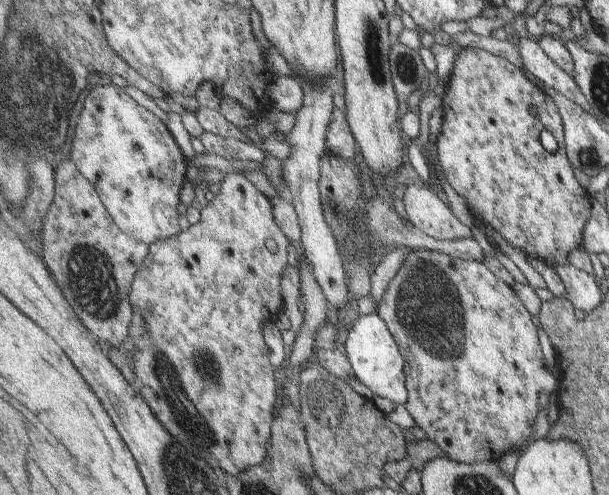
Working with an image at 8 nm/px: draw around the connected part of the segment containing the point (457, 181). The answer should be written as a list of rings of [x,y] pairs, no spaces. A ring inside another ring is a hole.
[[[465,46],[462,47],[456,59],[454,59],[449,78],[446,82],[445,89],[441,95],[441,111],[442,111],[442,126],[440,126],[440,132],[436,137],[437,142],[437,159],[446,178],[446,182],[455,190],[461,197],[464,198],[465,203],[468,206],[469,212],[474,218],[480,218],[475,222],[481,226],[481,224],[488,224],[488,228],[493,228],[506,240],[516,247],[516,250],[520,250],[525,256],[531,256],[536,258],[550,266],[554,265],[568,265],[566,264],[566,256],[574,250],[574,248],[583,248],[583,230],[587,220],[591,216],[592,203],[591,198],[593,196],[588,195],[584,189],[580,187],[578,182],[578,176],[576,176],[576,168],[572,166],[572,161],[566,155],[563,147],[563,126],[561,124],[561,118],[559,110],[550,98],[546,98],[546,95],[536,87],[528,78],[524,77],[521,70],[518,70],[516,66],[508,64],[506,59],[498,58],[498,56],[488,54],[480,48]],[[540,132],[548,132],[552,134],[557,142],[557,148],[554,153],[548,153],[540,145]]]

